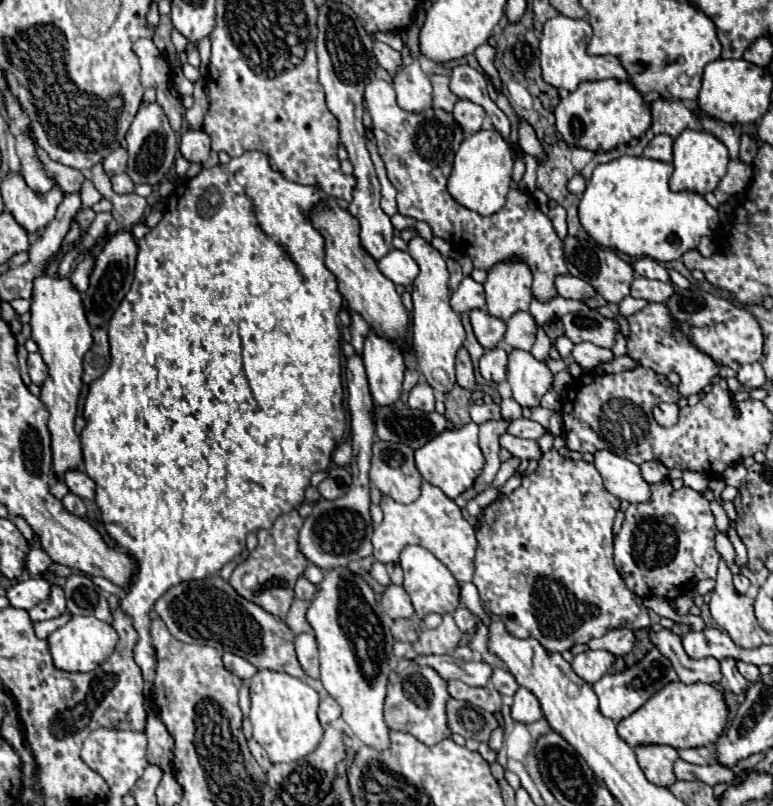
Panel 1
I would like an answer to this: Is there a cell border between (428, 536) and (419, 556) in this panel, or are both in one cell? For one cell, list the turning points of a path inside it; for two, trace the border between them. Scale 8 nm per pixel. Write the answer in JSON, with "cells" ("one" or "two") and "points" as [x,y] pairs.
{"cells":"two","points":[[398,564],[401,551],[405,547],[421,545],[421,547],[431,551],[451,571],[451,575],[460,584]]}

